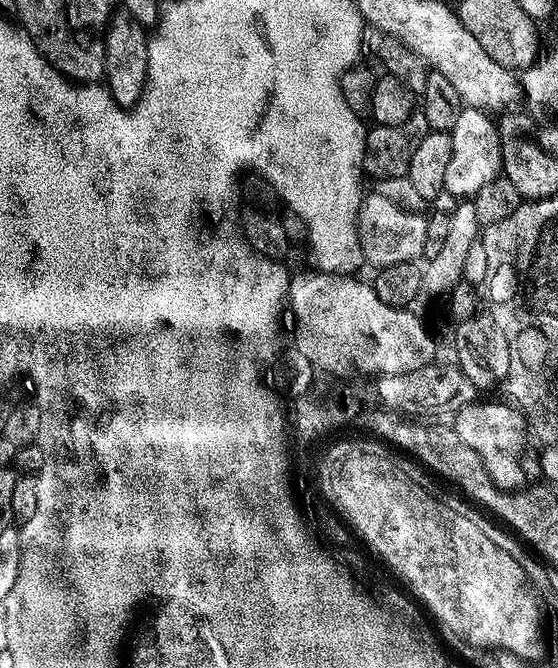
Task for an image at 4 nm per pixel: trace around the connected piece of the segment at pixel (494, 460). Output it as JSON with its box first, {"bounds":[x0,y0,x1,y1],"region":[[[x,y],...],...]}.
{"bounds":[454,400,538,490],"region":[[[482,400],[455,409],[454,427],[458,438],[462,438],[462,442],[466,442],[470,450],[475,450],[478,458],[482,458],[486,470],[499,488],[515,490],[525,487],[533,479],[531,476],[535,472],[537,475],[538,472],[537,461],[534,456],[532,460],[532,452],[528,449],[528,428],[524,425],[525,413],[514,406],[510,408],[506,404]]]}

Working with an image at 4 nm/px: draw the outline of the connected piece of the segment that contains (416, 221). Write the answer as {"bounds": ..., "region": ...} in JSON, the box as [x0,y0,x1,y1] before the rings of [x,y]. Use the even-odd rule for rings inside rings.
{"bounds":[356,195,430,270],"region":[[[365,195],[356,210],[356,229],[365,261],[369,265],[373,264],[376,270],[394,266],[398,262],[411,264],[419,261],[424,255],[424,244],[430,239],[428,224],[420,215],[419,211],[401,208],[390,202],[390,198]]]}

